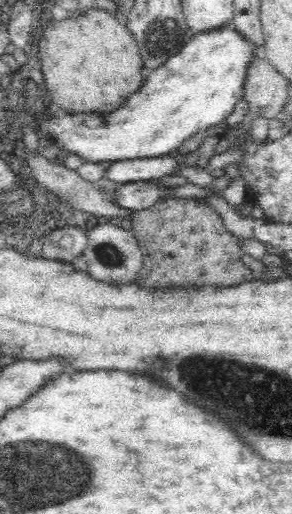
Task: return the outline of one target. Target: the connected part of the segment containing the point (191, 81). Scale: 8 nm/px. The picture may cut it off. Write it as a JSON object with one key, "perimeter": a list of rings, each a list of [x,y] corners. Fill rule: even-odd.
{"perimeter":[[[231,27],[212,34],[196,34],[185,49],[165,65],[147,72],[138,91],[126,97],[126,101],[112,111],[65,112],[62,108],[49,105],[46,101],[42,113],[34,115],[33,125],[39,137],[50,141],[51,148],[67,155],[78,155],[86,163],[108,163],[126,159],[164,158],[176,153],[185,139],[198,131],[207,129],[219,122],[226,122],[239,100],[244,100],[244,79],[249,59],[254,57],[254,48]]]}

